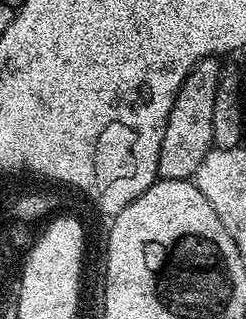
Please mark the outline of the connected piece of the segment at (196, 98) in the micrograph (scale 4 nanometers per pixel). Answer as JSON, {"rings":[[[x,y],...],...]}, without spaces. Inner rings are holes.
{"rings":[[[217,57],[201,59],[181,83],[175,105],[171,105],[171,113],[167,117],[167,129],[163,133],[157,166],[160,178],[192,180],[199,165],[203,165],[203,157],[207,157],[207,153],[213,150],[211,125],[215,114],[215,93],[219,89],[223,70],[221,63],[222,60]]]}

